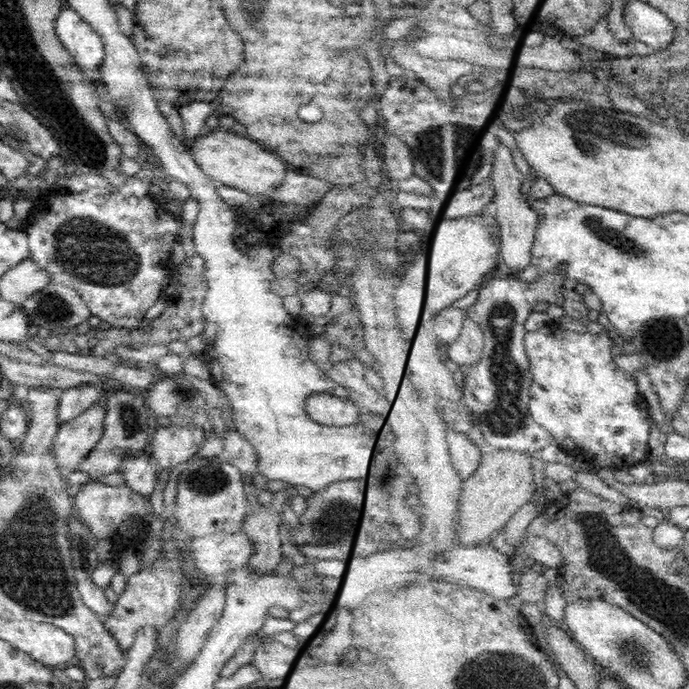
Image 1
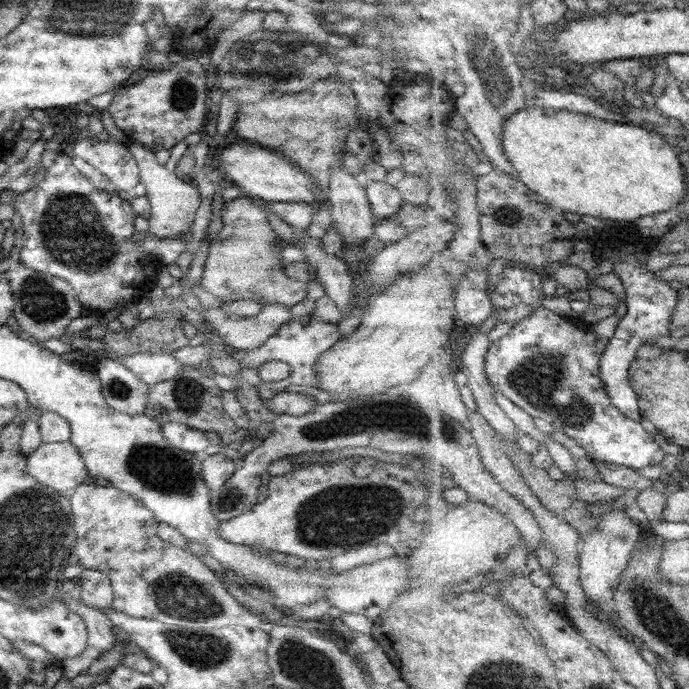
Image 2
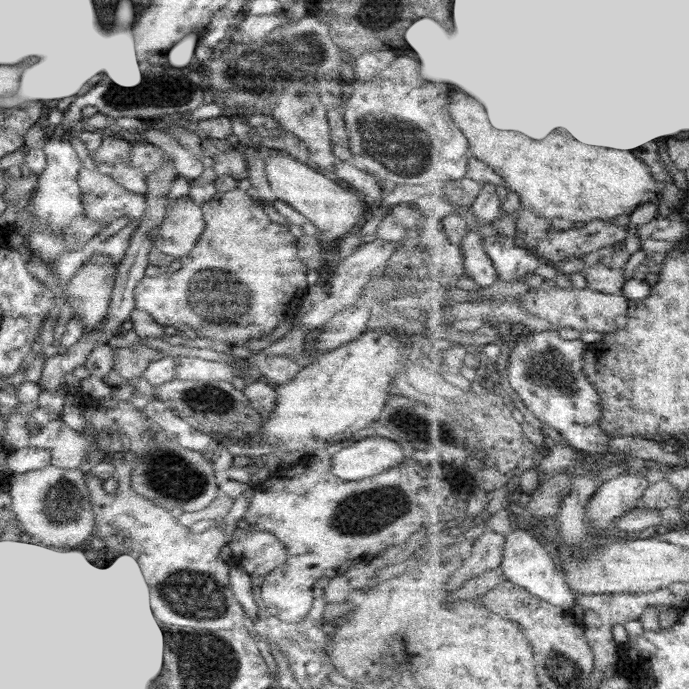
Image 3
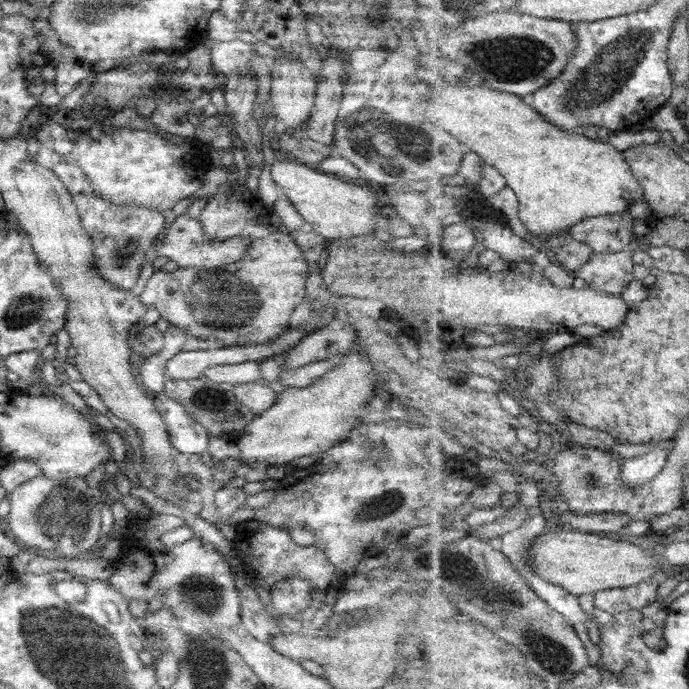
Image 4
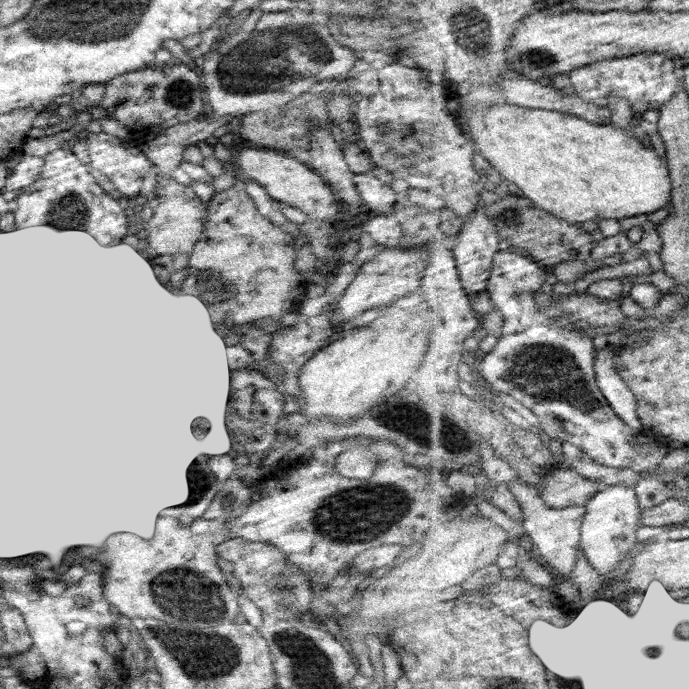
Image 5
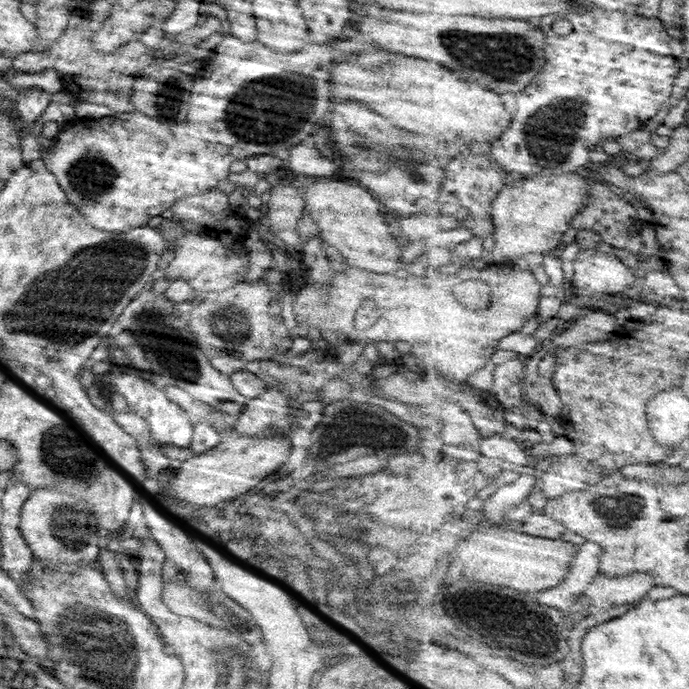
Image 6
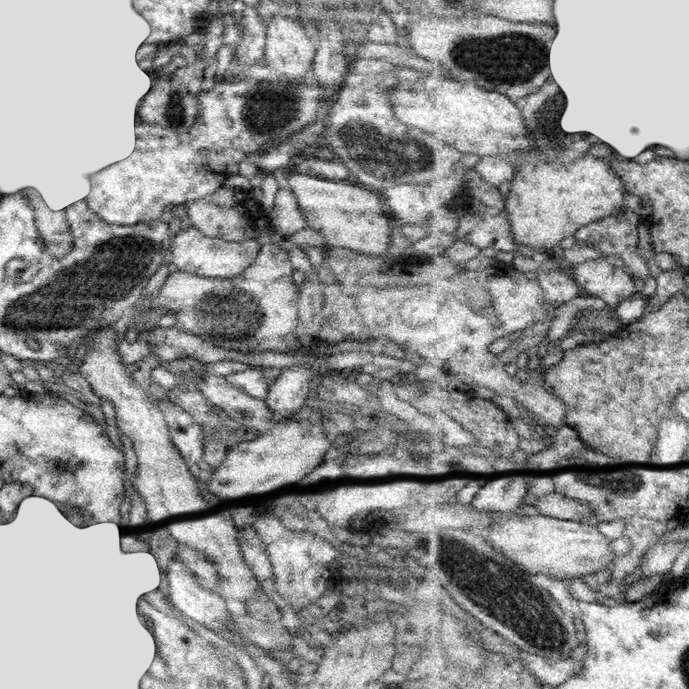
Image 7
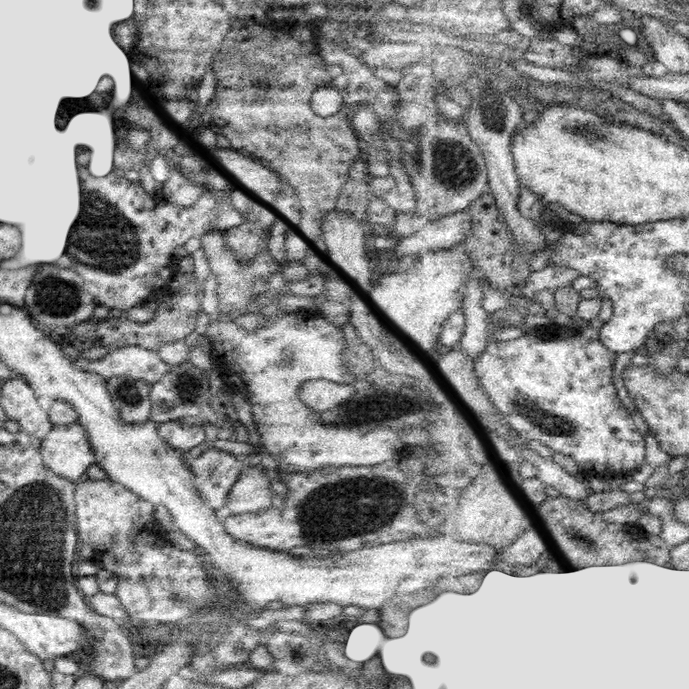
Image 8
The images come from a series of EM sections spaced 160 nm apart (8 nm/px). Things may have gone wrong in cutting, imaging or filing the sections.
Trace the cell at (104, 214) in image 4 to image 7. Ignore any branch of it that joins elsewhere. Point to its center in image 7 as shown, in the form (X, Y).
(97, 283)

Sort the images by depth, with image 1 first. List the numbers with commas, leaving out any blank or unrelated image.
1, 8, 2, 5, 3, 4, 7, 6

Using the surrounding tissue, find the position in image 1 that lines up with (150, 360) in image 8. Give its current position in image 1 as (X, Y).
(147, 368)

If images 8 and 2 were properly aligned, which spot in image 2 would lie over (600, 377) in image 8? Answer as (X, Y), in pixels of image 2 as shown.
(609, 369)

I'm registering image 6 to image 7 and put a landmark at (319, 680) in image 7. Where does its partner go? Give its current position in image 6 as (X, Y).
(328, 677)

